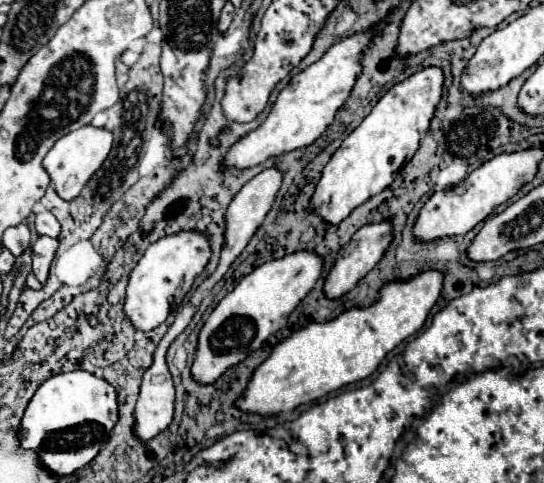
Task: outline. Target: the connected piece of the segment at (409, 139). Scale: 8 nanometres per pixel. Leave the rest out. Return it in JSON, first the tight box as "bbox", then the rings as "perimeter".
{"bbox":[310,65,444,225],"perimeter":[[[436,65],[422,69],[388,89],[374,105],[370,115],[342,141],[340,149],[324,167],[322,179],[310,201],[312,211],[336,225],[344,221],[352,209],[386,189],[394,181],[396,173],[418,151],[420,139],[428,131],[442,99],[442,89],[444,73]]]}

